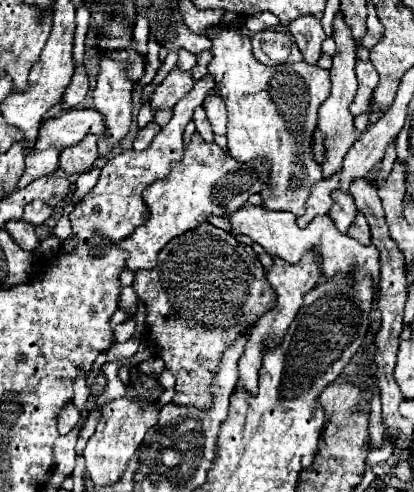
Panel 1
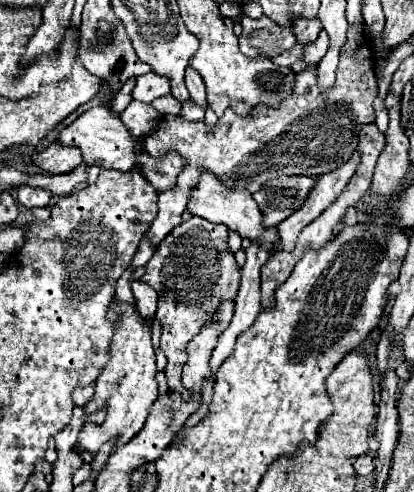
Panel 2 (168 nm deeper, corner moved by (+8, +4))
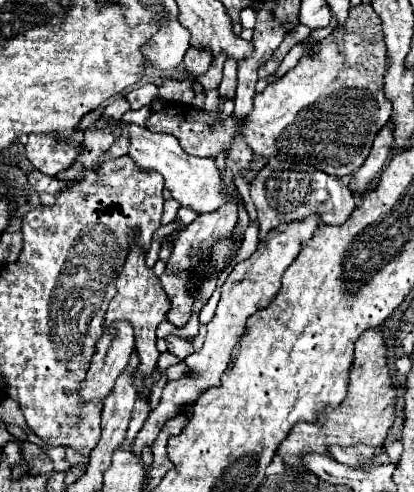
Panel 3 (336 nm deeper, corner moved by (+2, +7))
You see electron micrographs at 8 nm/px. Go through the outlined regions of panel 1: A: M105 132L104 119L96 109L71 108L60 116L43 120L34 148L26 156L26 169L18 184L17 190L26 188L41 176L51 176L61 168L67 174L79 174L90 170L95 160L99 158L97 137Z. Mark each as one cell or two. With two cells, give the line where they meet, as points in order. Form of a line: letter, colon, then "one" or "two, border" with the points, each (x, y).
A: two, border (96, 137), (88, 133), (79, 142), (66, 147), (59, 154), (58, 163), (60, 167)

